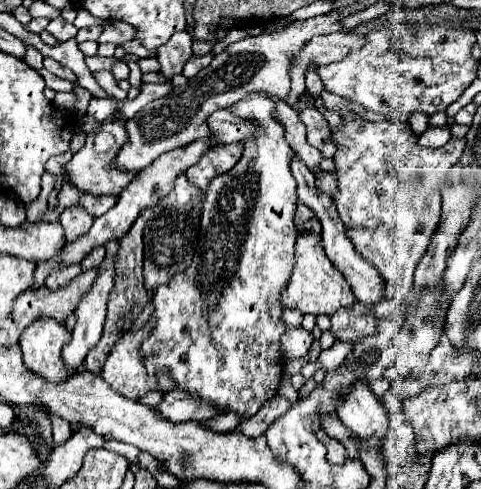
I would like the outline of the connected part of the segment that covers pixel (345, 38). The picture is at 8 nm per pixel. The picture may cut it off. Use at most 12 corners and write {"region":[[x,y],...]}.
{"region":[[336,32],[312,38],[292,60],[294,106],[306,92],[310,62],[326,66],[346,58],[366,42],[362,32]]}

